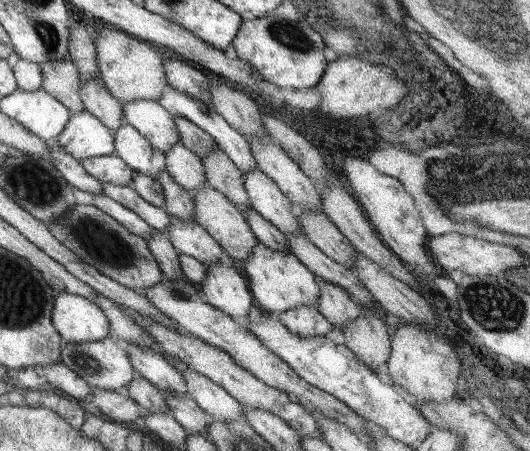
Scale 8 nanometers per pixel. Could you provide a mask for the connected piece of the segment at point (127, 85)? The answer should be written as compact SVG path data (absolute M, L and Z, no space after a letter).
M110 26L100 27L94 41L100 78L118 102L124 105L124 102L136 99L158 101L169 84L161 51L154 51L147 41Z

